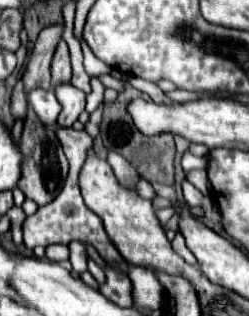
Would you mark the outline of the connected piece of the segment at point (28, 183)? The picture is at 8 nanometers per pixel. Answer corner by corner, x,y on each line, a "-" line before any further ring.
27,108
27,120
23,126
23,134
21,134
21,154
23,154
23,164
21,164
21,178
19,178
19,188
21,192
35,200
39,206
49,204
61,190
63,182
67,178
67,170
69,170
69,162
63,154
61,142
55,134
55,130
45,128
45,124
35,116
35,112
31,108

